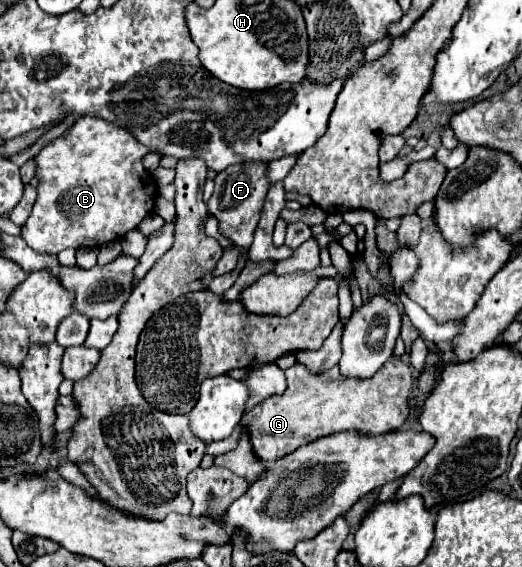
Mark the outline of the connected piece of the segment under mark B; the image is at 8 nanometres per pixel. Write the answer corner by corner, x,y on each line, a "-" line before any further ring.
79,117
61,137
57,137
57,139
51,141
49,145
45,145
45,147
33,157
33,161
35,161
35,165
37,165
35,175
37,175
37,179
41,179
41,181
39,181
39,185
37,185
37,201
35,201
35,205
33,205
33,213
31,213
31,217
27,219
27,223
21,227
21,229
23,229
23,235
21,235
21,237
25,239
25,243
27,243
33,251
57,255
59,251
63,251
63,249
67,249
67,247
73,247
73,249
79,249
79,247
101,247
101,245
105,245
105,243
111,243
111,241
121,239
127,231
137,229
137,225
153,211
153,203
155,203
155,197
157,197
157,185
155,185
151,173
143,167
143,157
145,157
147,153
151,153
151,151
149,151
143,143
139,143
129,131
125,131
125,129
121,129
121,127
115,127
113,123
107,123
107,121
99,119
99,117

